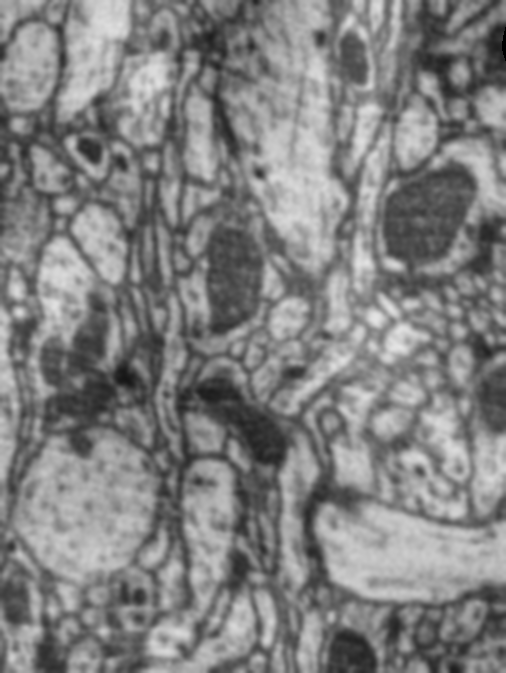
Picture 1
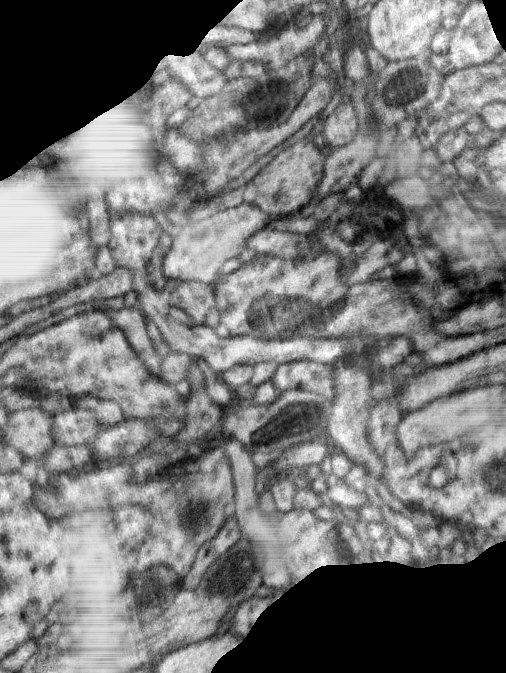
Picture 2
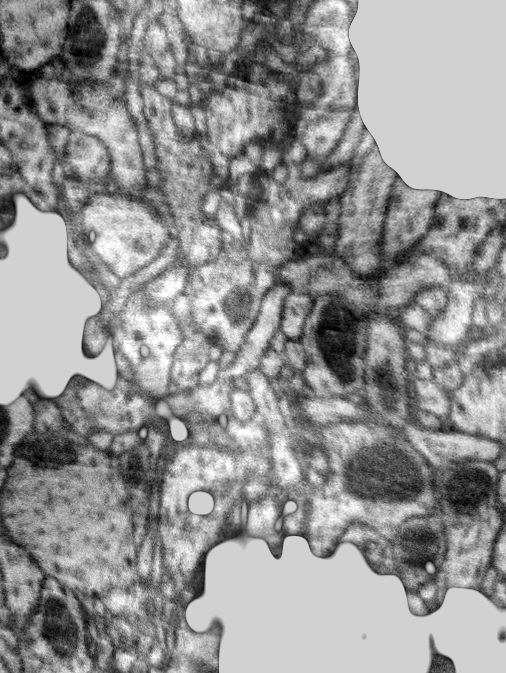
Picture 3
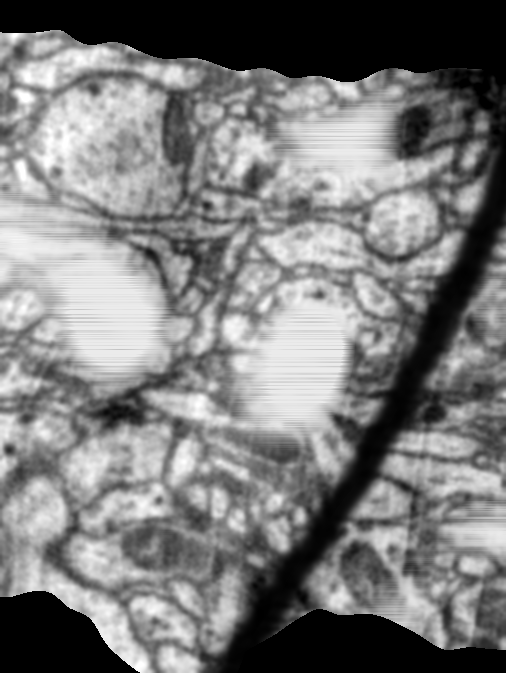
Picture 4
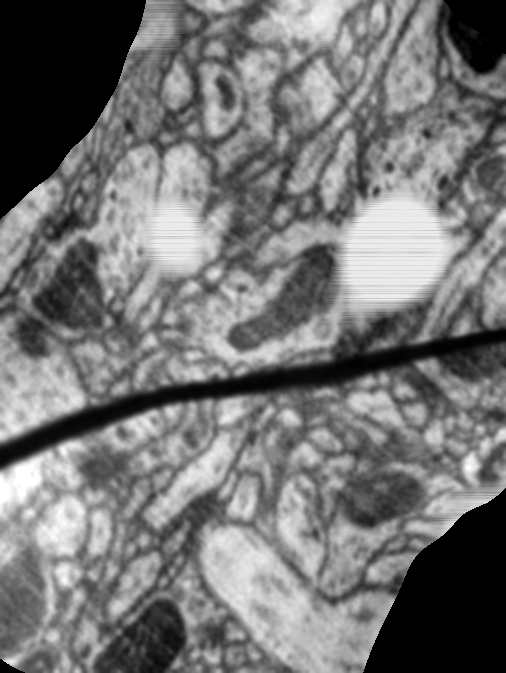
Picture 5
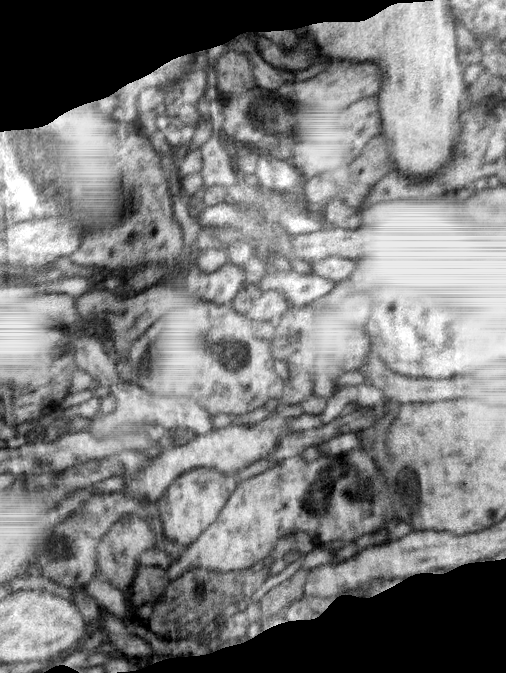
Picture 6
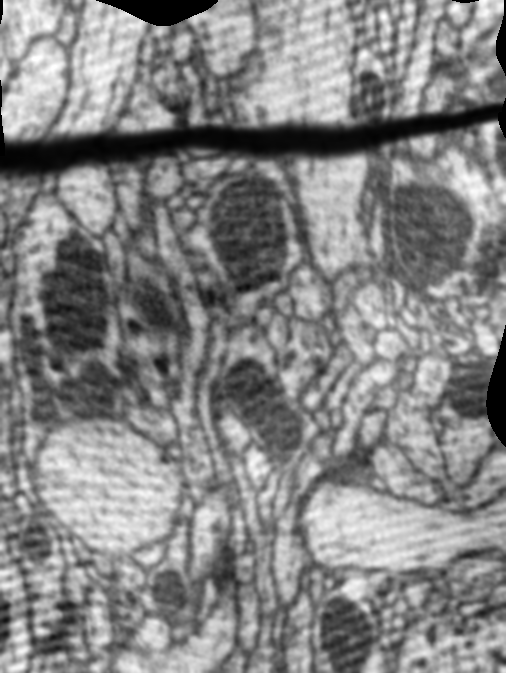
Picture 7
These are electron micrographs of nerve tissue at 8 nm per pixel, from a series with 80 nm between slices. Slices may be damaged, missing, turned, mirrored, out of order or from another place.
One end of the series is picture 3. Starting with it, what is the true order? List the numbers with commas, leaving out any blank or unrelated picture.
3, 2, 4, 6, 5, 1, 7

